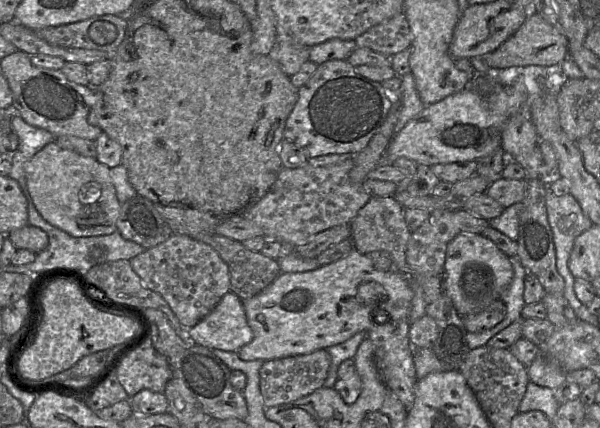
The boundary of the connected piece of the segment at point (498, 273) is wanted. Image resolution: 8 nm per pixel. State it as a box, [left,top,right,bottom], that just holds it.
[444,234,514,316]

